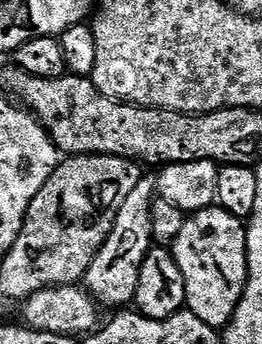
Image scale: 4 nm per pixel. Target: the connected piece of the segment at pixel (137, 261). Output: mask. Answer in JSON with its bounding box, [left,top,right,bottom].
[84,179,156,310]

